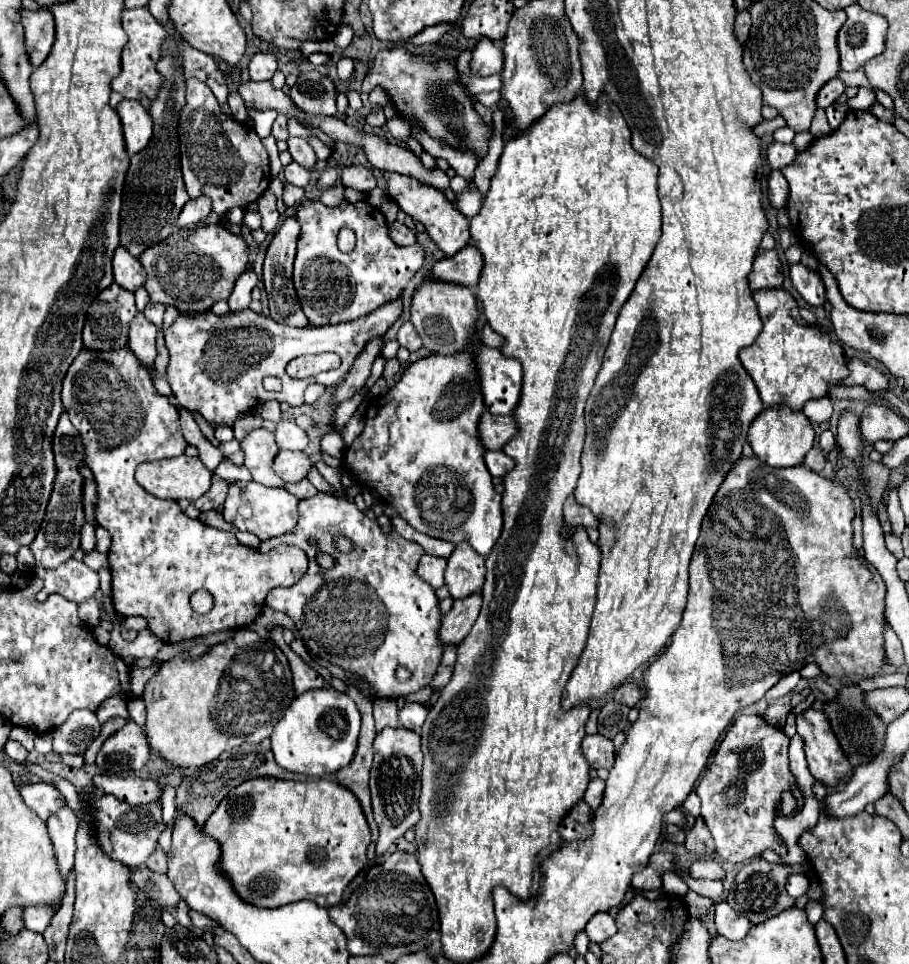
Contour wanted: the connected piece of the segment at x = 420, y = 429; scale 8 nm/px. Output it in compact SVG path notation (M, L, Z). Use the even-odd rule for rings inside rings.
M478 337L470 347L456 355L428 355L410 363L400 381L386 395L370 401L372 405L364 415L364 431L346 451L344 463L360 485L368 485L374 491L388 495L388 503L414 529L450 543L468 541L474 551L486 557L502 533L502 497L494 491L492 475L484 463L486 449L480 443L478 433L478 423L486 405L474 363L476 347L480 347Z

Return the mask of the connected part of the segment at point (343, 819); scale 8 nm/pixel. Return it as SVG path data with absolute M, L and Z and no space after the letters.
M303 775L302 781L299 780L285 780L285 779L252 779L248 783L242 783L240 787L236 787L234 791L230 791L224 801L218 805L218 809L208 817L206 825L204 825L204 833L212 835L214 839L220 841L222 845L222 869L228 875L228 879L232 881L232 885L236 887L238 895L252 905L258 907L280 907L292 901L302 901L302 899L310 899L316 901L320 907L334 907L342 901L342 893L344 889L350 885L350 881L368 867L368 857L366 857L366 847L370 845L370 827L366 823L364 811L356 799L356 795L338 783L322 780L314 777L305 777Z

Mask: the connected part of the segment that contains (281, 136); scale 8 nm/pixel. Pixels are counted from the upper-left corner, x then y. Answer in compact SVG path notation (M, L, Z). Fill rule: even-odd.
M279 114L276 120L274 121L271 130L271 135L273 135L276 140L286 141L289 138L287 121L288 119L281 114Z

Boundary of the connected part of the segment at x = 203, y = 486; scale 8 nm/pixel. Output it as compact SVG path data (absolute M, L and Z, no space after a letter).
M174 457L174 459L162 459L162 461L150 461L144 465L136 467L136 481L154 497L160 499L186 499L186 501L196 501L200 499L212 483L212 473L202 465L198 457Z

